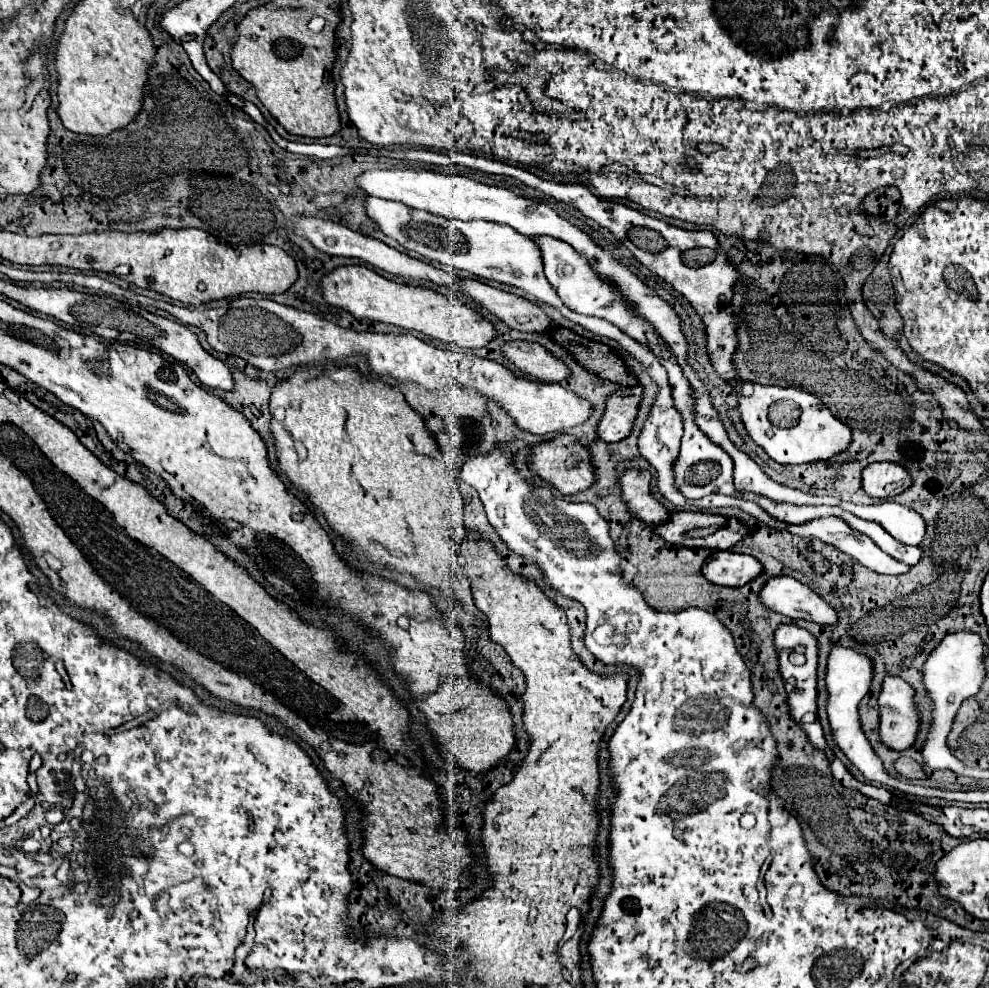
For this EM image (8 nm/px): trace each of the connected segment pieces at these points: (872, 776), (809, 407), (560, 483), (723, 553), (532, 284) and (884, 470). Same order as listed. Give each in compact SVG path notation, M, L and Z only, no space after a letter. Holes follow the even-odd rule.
M835 646L829 652L827 658L827 674L825 674L825 684L827 684L827 714L829 714L829 724L831 724L831 734L837 742L837 746L847 754L847 758L851 760L851 764L873 784L883 784L889 786L891 790L903 792L903 794L913 794L913 796L937 796L937 798L945 798L945 800L963 800L963 792L947 792L947 790L935 790L935 788L923 788L923 786L911 786L909 782L901 782L891 778L885 768L883 762L875 756L871 744L867 742L865 734L861 732L861 724L859 724L859 714L857 714L857 704L859 700L869 692L869 684L871 684L871 676L873 676L873 666L871 660L863 654L853 652L851 648L841 648Z
M755 384L755 392L751 396L739 396L737 412L741 416L741 422L745 424L751 440L757 446L761 446L779 464L803 464L803 462L813 462L813 460L829 460L833 454L843 452L847 448L847 444L851 442L849 428L845 424L841 424L841 420L837 420L829 412L829 408L825 408L821 404L821 400L817 400L813 394L809 394L805 390ZM797 394L801 396L797 402L801 406L799 422L791 428L771 426L767 420L767 408L779 400L797 400Z
M557 434L553 440L539 442L529 448L529 470L545 482L551 482L561 494L575 494L593 484L593 466L589 462L589 452L577 440L571 440L567 434Z
M715 550L701 566L703 576L719 586L745 586L761 572L761 564L747 554L737 554L731 550Z
M375 196L365 198L365 210L367 210L367 216L379 226L379 230L385 236L397 240L405 250L413 250L419 256L437 260L445 266L464 270L487 280L521 288L531 298L557 308L567 320L583 326L589 334L611 338L623 350L627 350L627 342L631 342L631 338L627 338L623 332L619 332L617 326L613 326L605 320L599 320L599 318L575 314L563 306L563 302L557 298L557 292L551 288L551 284L547 282L547 278L543 274L543 260L541 260L541 252L539 252L537 244L531 238L515 232L511 226L485 222L485 220L471 220L471 222L449 220L449 218L441 218L437 214L429 214L425 210L409 208L401 202L381 200Z
M875 462L863 468L861 488L871 498L893 498L911 484L907 470L893 462Z

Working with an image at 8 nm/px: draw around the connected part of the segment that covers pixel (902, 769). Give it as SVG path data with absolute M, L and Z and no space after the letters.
M901 756L901 758L895 760L893 766L895 766L895 770L897 770L903 778L909 778L909 780L913 780L913 778L925 778L925 772L921 770L921 766L919 766L917 762L913 762L911 758Z

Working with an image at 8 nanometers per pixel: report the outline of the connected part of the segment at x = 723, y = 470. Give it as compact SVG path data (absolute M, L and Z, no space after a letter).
M683 410L683 438L681 438L681 448L679 456L673 462L673 476L675 476L675 488L685 496L685 498L703 498L709 494L727 494L727 496L737 496L739 492L733 488L733 462L731 458L717 446L713 444L703 432L697 430L697 426L691 420L691 412Z

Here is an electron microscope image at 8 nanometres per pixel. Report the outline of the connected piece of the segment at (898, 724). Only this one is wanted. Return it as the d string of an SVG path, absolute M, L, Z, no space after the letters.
M885 676L879 704L879 740L891 750L907 750L917 734L919 718L913 708L913 688L897 678Z

